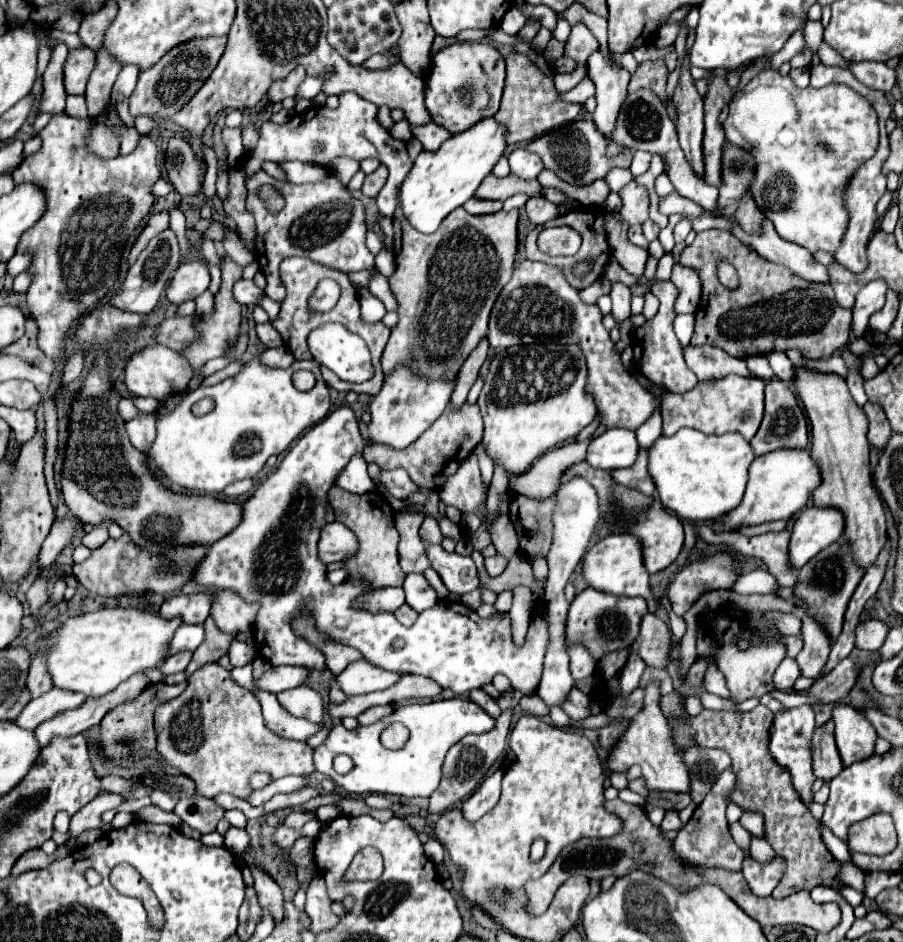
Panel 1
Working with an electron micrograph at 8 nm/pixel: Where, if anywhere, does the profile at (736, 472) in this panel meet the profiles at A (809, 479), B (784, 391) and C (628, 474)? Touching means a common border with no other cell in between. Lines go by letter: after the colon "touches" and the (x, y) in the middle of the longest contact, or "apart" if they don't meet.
A: touches (744, 488)
B: touches (751, 448)
C: touches (649, 472)

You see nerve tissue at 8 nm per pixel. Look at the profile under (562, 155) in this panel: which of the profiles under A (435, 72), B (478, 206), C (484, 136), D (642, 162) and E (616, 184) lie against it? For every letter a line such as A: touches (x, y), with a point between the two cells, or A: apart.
A: apart
B: apart
C: apart
D: touches (631, 160)
E: touches (616, 167)

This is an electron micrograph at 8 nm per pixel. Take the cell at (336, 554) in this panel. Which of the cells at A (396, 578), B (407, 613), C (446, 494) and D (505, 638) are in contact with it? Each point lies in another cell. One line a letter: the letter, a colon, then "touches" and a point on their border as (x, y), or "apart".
A: touches (354, 534)
B: apart
C: apart
D: touches (318, 541)

